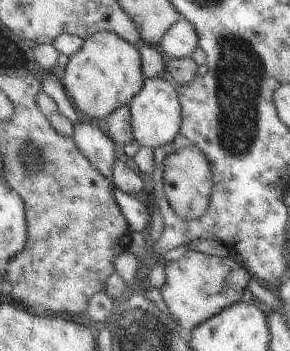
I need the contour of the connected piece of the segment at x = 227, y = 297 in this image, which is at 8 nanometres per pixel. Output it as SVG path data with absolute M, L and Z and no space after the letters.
M188 250L182 257L166 262L166 282L161 287L167 311L181 327L194 331L226 307L240 302L251 275L230 256L209 256Z

